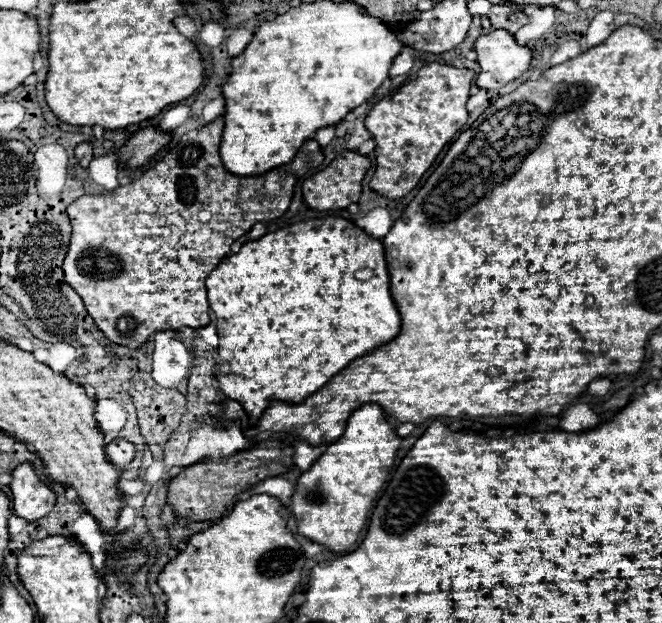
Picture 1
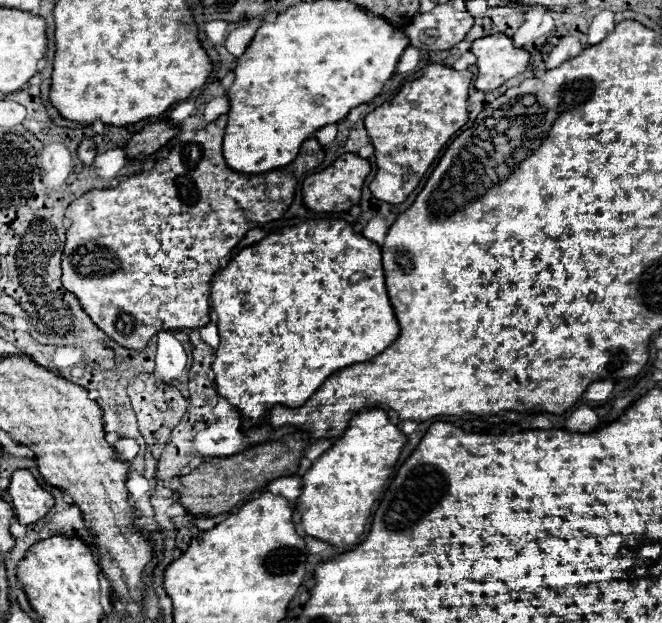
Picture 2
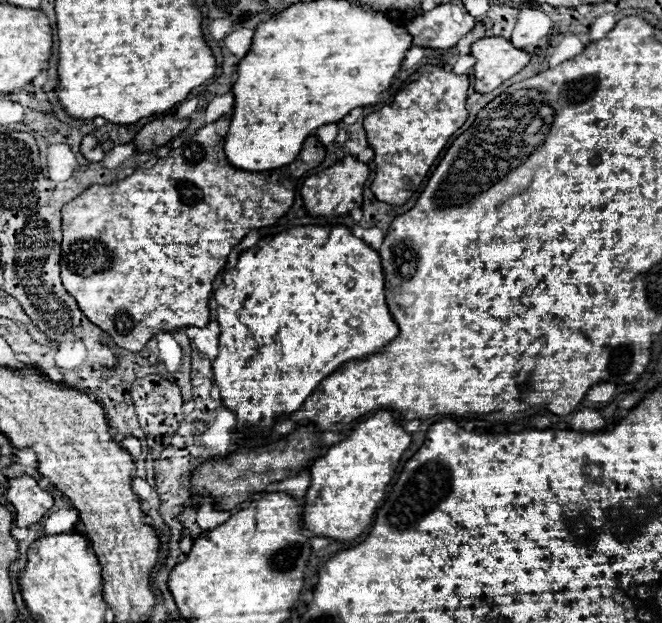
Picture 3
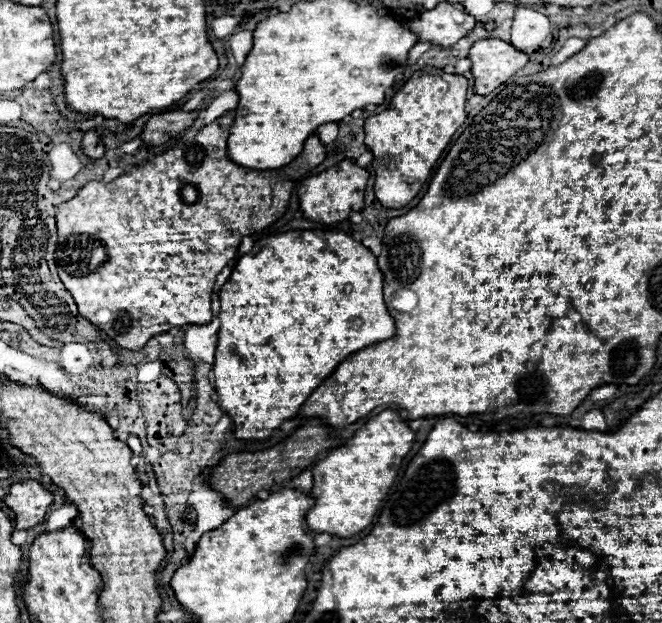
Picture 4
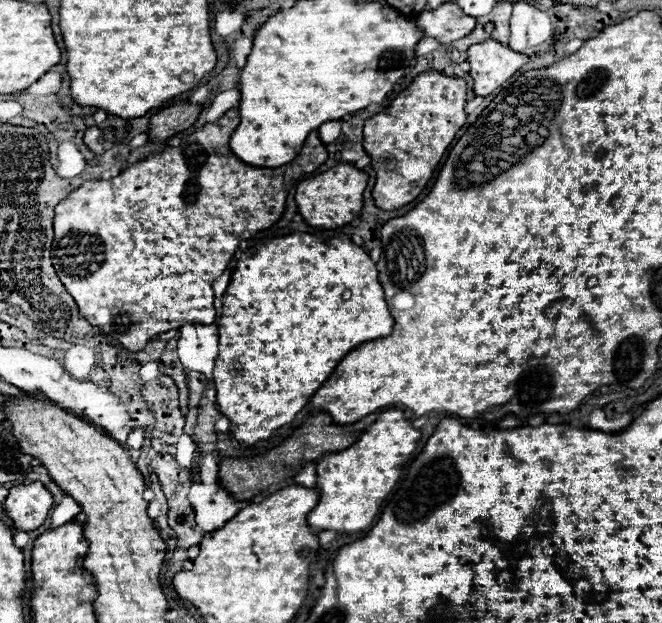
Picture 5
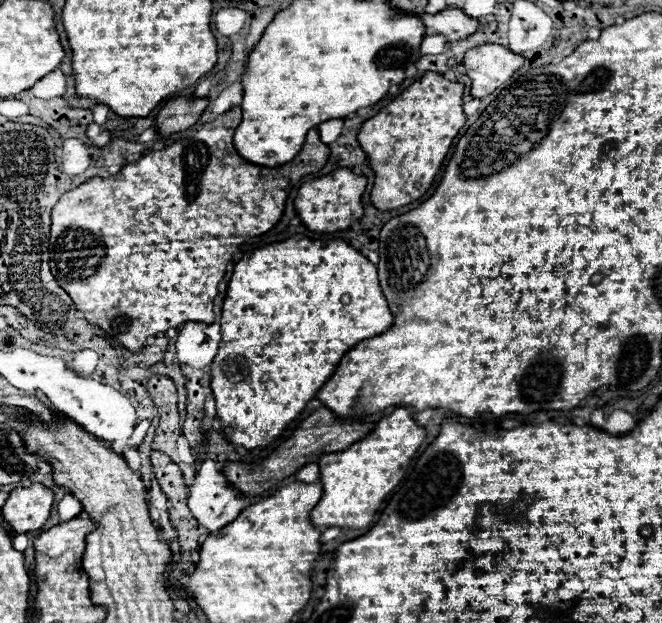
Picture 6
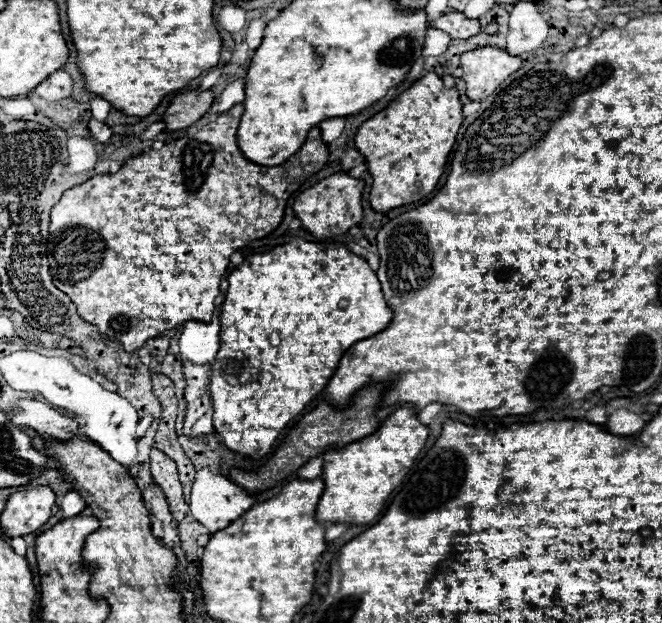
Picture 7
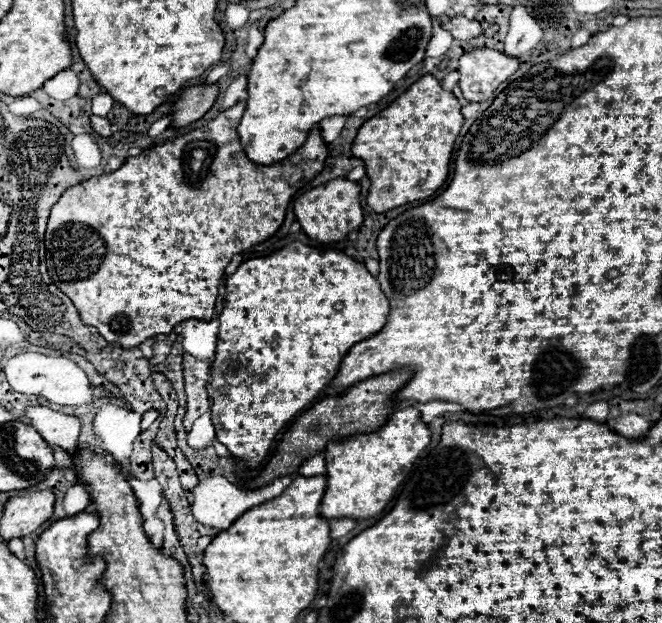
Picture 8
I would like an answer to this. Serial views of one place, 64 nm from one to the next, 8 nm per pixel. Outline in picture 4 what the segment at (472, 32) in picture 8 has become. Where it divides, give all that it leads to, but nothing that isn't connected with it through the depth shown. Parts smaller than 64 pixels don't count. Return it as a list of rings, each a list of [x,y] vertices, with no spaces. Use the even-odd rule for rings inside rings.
[[[440,2],[436,8],[422,12],[410,22],[410,30],[420,36],[420,42],[432,42],[436,46],[452,46],[464,38],[476,20],[464,12],[462,4]]]

